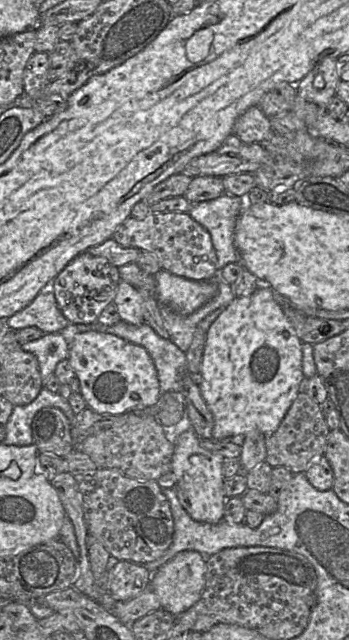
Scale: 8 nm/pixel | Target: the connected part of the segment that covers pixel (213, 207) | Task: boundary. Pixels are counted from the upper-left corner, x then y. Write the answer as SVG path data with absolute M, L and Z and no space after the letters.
M228 193L190 205L188 214L210 234L217 256L217 273L227 264L240 262L234 244L234 229L239 215L246 207L247 196L236 197Z

